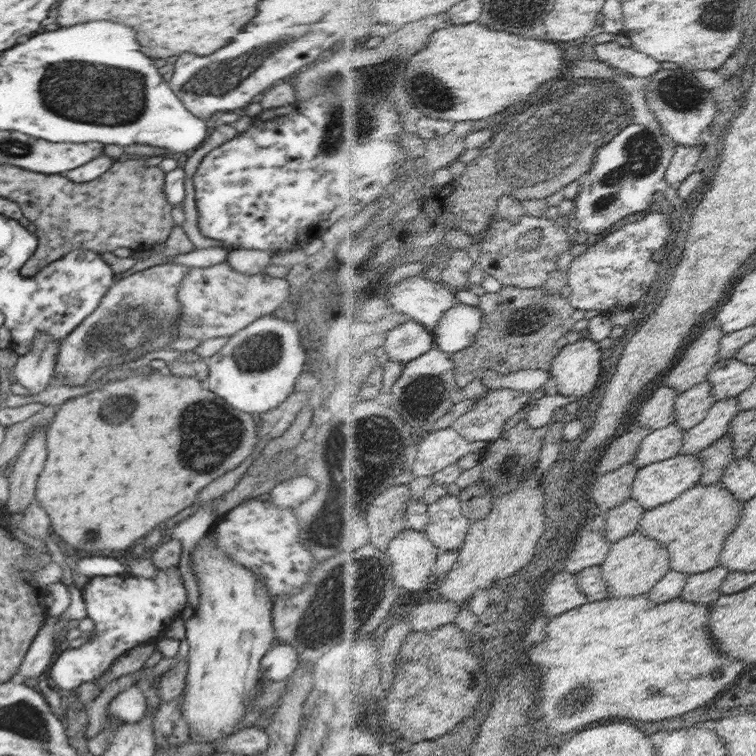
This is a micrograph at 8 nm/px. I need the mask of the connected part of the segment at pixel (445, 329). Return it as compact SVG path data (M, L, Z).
M464 302L451 308L443 316L442 323L434 332L436 344L451 356L474 346L484 327L484 311Z

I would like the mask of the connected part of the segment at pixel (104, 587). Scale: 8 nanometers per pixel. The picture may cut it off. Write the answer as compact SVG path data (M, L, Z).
M178 566L167 570L158 568L157 571L154 579L127 575L95 576L85 584L83 599L87 618L94 621L94 630L88 633L89 641L84 645L59 652L54 665L49 668L50 676L63 693L99 678L112 662L130 649L153 642L184 610L187 595Z

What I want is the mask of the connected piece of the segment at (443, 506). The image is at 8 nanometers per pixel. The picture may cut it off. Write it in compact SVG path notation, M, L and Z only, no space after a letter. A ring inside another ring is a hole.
M447 494L429 505L428 536L441 552L460 549L471 531L471 520L464 514L461 496Z

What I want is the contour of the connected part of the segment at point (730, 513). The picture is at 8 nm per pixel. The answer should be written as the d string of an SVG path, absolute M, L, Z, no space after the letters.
M723 482L710 485L700 483L674 502L647 510L639 528L670 549L671 570L696 575L719 565L727 540L742 523L746 507L747 502L736 496Z

